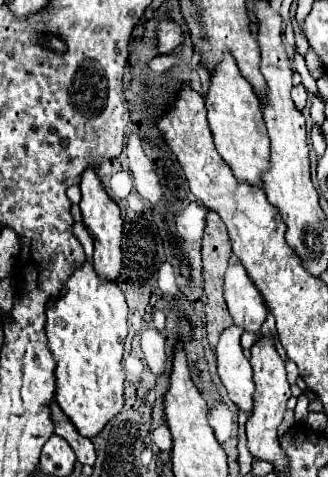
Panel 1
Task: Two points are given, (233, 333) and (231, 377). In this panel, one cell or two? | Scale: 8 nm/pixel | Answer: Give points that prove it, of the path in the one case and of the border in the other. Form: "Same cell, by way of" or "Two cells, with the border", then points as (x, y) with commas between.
Same cell, by way of (230, 355)

